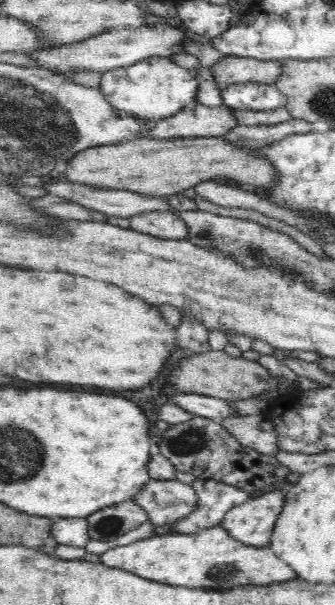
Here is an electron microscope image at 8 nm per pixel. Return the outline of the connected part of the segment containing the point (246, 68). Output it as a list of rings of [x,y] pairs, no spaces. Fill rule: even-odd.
[[[222,57],[211,68],[212,81],[219,92],[225,92],[232,85],[273,85],[279,77],[281,62],[252,60],[243,57]]]

